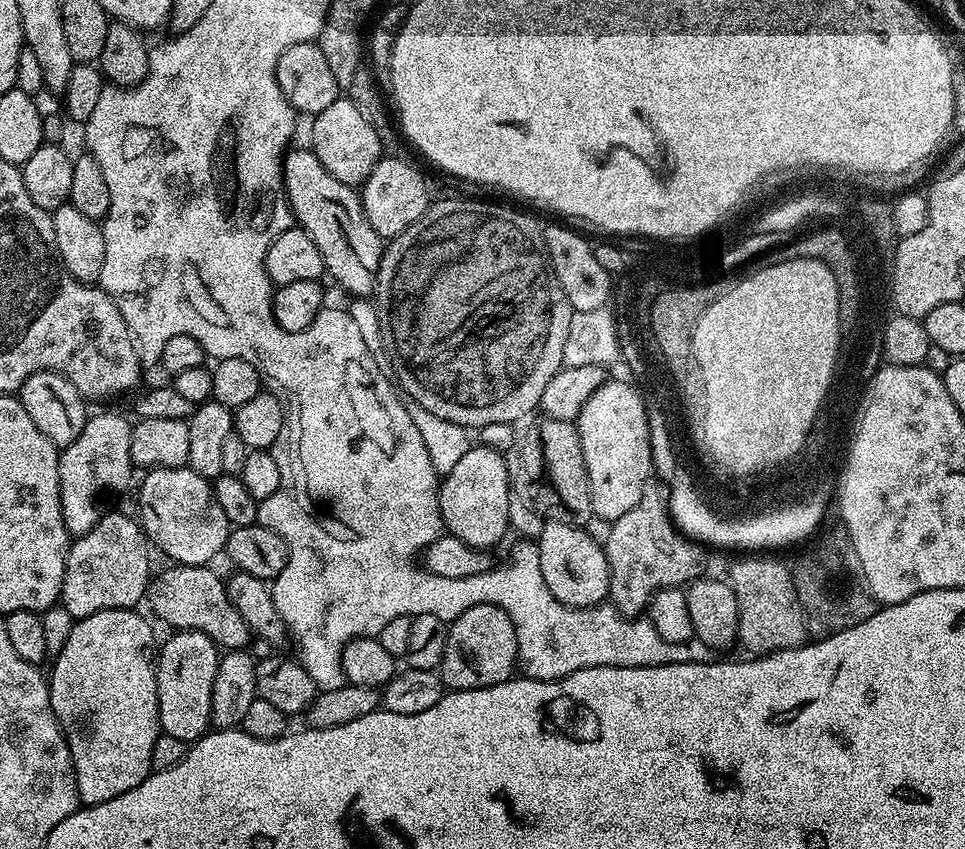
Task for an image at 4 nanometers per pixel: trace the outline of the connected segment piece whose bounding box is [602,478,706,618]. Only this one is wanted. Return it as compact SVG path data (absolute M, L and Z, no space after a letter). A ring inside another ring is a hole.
M659 478L646 482L642 490L642 498L622 518L611 521L608 537L603 537L602 547L608 565L610 566L610 586L608 595L613 608L629 618L636 618L647 609L652 596L663 588L679 588L687 586L694 580L701 579L704 572L705 545L681 535L679 529L672 522L672 515L668 509L668 488Z

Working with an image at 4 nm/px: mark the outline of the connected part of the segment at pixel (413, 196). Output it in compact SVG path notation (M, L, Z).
M383 157L370 170L370 174L364 179L360 200L364 204L364 213L374 226L374 230L381 238L401 236L406 229L428 209L430 197L428 197L428 184L424 176L408 160Z

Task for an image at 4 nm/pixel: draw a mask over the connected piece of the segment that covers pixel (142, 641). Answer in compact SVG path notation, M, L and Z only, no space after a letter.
M115 608L75 621L70 638L51 661L50 702L72 755L80 803L84 806L110 802L110 798L134 790L153 771L154 742L162 735L156 689L158 639L148 625L149 617L138 613L130 608Z

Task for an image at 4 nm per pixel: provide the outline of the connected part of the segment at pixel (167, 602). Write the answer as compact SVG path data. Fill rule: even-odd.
M176 564L168 566L165 572L160 572L151 577L146 593L146 604L152 607L151 615L157 616L160 620L165 620L172 630L191 630L206 634L216 643L220 650L244 650L251 645L254 639L254 633L248 629L242 614L234 610L234 602L230 602L228 589L226 587L225 577L219 576L215 572L215 567L205 566L203 564Z

